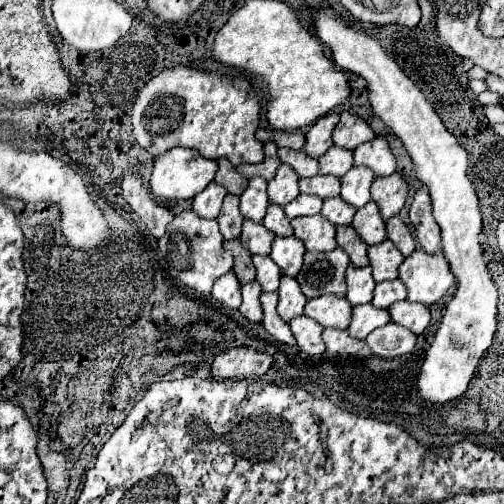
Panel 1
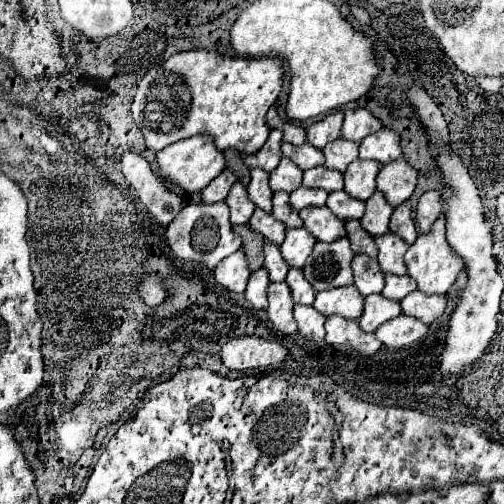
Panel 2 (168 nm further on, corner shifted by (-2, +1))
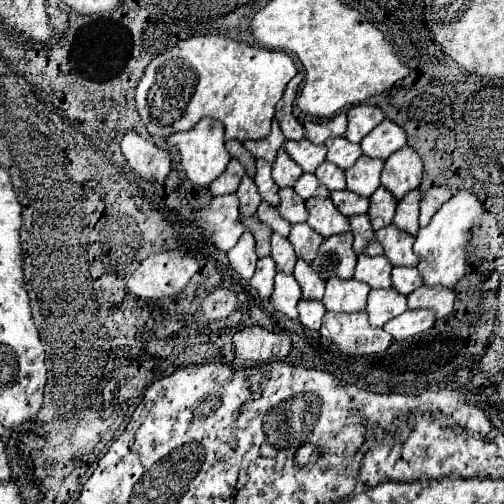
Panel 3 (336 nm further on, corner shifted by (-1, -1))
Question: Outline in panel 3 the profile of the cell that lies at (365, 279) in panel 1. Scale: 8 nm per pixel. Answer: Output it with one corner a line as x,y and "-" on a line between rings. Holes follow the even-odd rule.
358,255
358,265
356,265
354,279
368,283
372,289
390,287
392,285
390,283
390,271
392,269
394,269
392,263
388,259
384,259
384,255
380,255
380,257

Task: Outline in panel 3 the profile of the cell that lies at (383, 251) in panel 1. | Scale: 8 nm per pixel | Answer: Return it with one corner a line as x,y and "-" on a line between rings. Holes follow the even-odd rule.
388,225
388,227
378,229
376,237
384,247
384,255
394,263
394,267
400,267
400,265
414,267
414,265
418,265
420,259
412,249
414,235
402,231
394,225

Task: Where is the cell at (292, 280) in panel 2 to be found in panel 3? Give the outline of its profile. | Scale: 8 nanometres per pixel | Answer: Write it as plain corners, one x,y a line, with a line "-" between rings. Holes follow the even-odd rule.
298,259
296,267
294,267
294,275
296,275
296,281
302,287
302,297
304,299
316,299
316,301
322,299
324,281
316,271
312,271
310,263
306,263
304,259

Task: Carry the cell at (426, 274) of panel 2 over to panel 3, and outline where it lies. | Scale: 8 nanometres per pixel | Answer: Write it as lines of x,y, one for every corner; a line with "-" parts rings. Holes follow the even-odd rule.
462,189
450,201
446,201
432,221
418,231
414,251
420,255
420,273
424,277
424,285
444,285
452,289
466,273
466,245
470,243
472,229
480,225
484,213
484,203
478,199
474,191

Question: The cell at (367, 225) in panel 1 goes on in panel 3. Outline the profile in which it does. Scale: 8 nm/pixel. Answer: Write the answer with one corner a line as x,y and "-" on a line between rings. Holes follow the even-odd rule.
380,187
376,193
372,193
368,217
372,221
374,231
378,231
378,229
382,229
382,227
386,227
386,225
392,223
396,205
398,205
396,197
386,187

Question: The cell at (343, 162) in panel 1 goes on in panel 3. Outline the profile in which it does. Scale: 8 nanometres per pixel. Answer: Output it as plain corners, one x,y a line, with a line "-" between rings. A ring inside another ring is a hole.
330,137
330,139
326,139
326,147
328,147
326,159
332,161
334,165
338,165
340,169
352,167
358,161
358,157
362,155
360,145
350,143
346,137

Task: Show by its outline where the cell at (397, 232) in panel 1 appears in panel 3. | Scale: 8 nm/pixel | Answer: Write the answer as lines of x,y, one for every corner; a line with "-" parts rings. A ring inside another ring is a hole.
412,189
404,195
404,199
398,203
396,207
396,215
394,215
394,225
400,227
402,231
408,231
410,235
418,233
418,203
420,203
422,195
420,189

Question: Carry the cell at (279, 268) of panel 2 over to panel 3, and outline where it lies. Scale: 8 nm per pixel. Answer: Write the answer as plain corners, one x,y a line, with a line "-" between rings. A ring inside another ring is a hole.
278,233
272,235
272,257
276,259
276,269
278,271
290,271
290,273
296,265
296,259
298,259
292,243

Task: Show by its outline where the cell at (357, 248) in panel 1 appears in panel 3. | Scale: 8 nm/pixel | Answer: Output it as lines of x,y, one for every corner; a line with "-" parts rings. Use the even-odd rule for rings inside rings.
354,215
350,217
350,229
354,235
354,251
360,255
382,255
382,247
374,235
368,215

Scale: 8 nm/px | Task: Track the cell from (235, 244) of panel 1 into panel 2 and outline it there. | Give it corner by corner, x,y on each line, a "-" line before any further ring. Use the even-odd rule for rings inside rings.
237,225
233,227
233,233
241,235
243,237
243,251
245,251
245,257
247,257
247,265
249,265
249,271
255,271
255,269
261,269
263,261
261,261
261,249
263,249
263,237
257,237
257,233
253,233
247,225

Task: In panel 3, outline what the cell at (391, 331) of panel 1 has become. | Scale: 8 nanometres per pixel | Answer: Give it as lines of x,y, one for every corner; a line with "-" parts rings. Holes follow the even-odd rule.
408,309
402,315
390,319
384,329
394,337
394,339
408,339
414,337
426,329
430,329
436,321
434,311
430,309

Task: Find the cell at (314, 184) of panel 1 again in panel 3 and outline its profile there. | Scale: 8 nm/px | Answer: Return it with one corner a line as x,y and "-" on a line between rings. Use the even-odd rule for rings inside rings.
324,161
318,169
316,169
316,177
320,179
320,183
324,183
330,191
340,191
346,189
346,179
344,179
344,171
340,167
336,167
330,161

